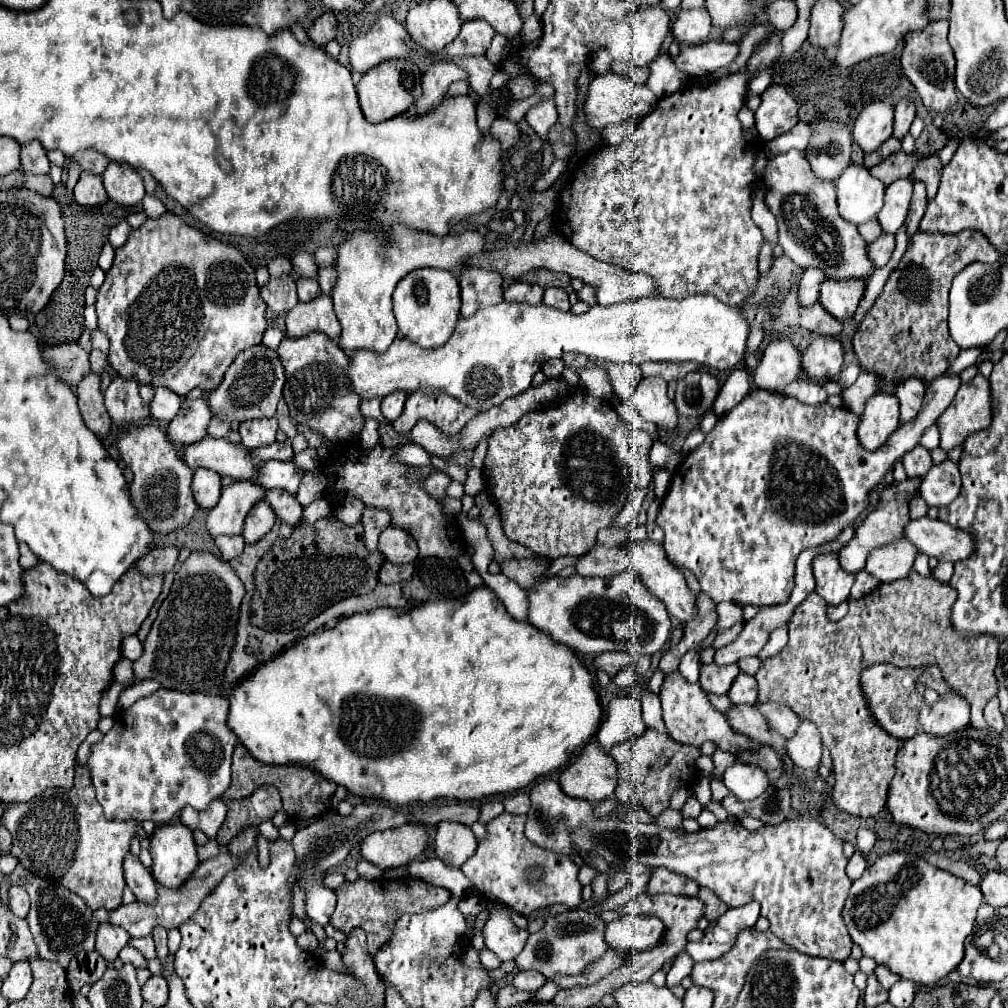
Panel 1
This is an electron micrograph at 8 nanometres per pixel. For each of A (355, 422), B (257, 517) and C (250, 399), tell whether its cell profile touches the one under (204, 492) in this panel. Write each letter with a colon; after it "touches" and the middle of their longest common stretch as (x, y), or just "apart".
A: apart
B: apart
C: apart

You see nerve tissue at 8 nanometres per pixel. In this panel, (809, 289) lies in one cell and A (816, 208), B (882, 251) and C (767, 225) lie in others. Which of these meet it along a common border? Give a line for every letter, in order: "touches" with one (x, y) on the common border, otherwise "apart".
A: touches (820, 269)
B: apart
C: apart

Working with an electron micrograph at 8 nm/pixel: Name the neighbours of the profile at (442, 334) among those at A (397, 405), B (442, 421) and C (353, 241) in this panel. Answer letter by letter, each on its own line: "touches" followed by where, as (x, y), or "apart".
A: apart
B: apart
C: touches (405, 276)

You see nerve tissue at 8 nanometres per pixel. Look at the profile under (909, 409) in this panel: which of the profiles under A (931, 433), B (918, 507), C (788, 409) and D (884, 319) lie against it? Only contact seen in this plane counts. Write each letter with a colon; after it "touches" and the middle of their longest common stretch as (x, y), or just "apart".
A: apart
B: apart
C: touches (919, 409)
D: touches (909, 379)

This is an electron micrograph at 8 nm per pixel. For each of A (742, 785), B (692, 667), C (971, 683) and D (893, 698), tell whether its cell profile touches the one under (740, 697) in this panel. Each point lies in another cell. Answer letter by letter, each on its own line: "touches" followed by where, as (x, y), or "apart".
A: apart
B: apart
C: touches (757, 688)
D: apart

